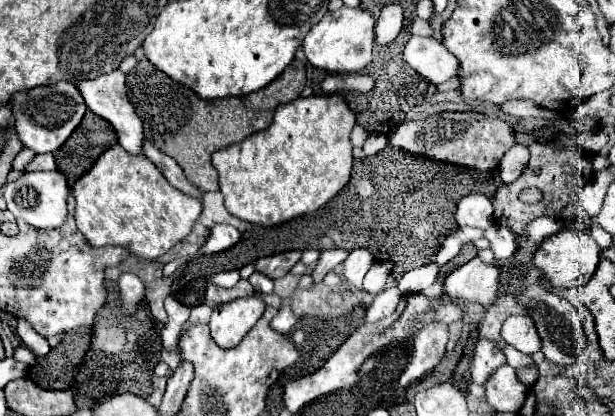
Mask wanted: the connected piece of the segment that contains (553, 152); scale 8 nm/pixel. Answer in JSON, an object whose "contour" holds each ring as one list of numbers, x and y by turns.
{"contour":[[534,142,528,146,530,164,516,182,504,184,494,194,494,220,506,228,522,232,528,222,538,216,558,218,566,228,576,228,588,232,592,226,590,216,580,206,580,190,592,178,590,158,576,148,564,150,554,142]]}

